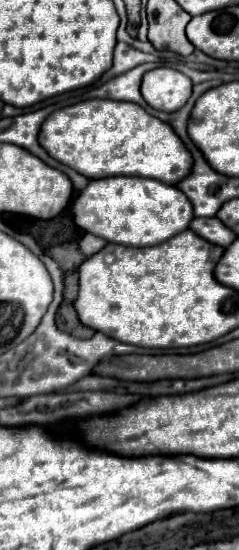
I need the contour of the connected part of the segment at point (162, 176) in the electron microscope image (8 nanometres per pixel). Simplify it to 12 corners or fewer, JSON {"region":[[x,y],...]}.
{"region":[[128,101],[54,111],[38,141],[88,179],[176,185],[192,155]]}

